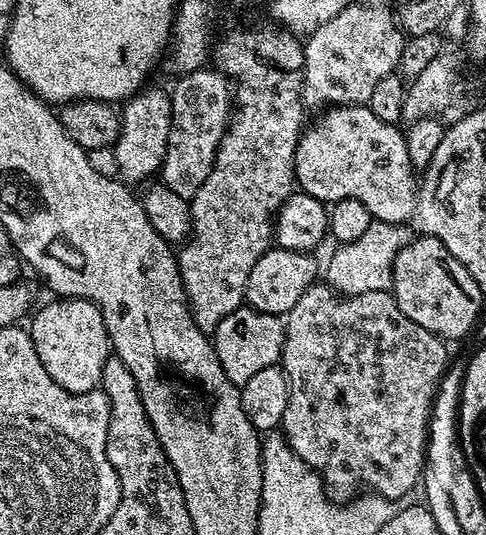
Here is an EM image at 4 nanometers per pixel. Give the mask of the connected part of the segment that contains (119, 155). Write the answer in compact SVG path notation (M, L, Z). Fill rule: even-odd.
M146 86L136 96L124 101L121 113L121 133L113 143L117 163L117 176L126 185L134 186L140 180L148 181L161 171L161 163L167 150L169 119L173 113L173 102L168 91Z

